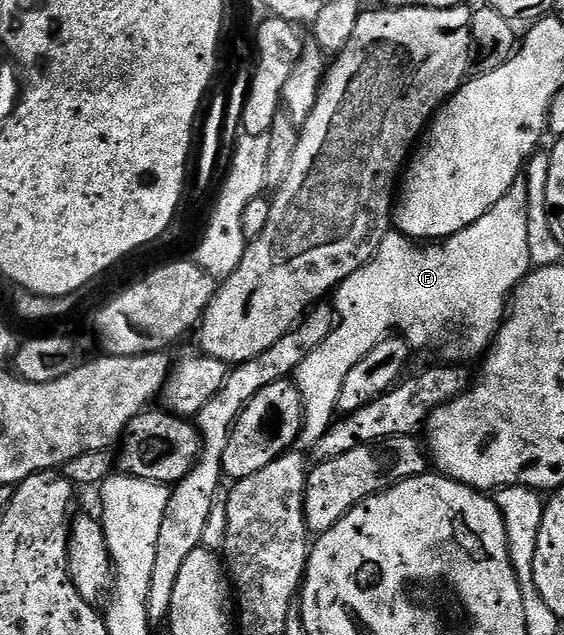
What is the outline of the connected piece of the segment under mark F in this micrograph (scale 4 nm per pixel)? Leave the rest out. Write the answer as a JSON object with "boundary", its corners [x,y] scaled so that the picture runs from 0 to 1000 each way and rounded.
{"boundary":[[[918,280],[906,299],[899,299],[899,306],[892,306],[892,312],[885,312],[885,318],[871,324],[871,331],[863,331],[856,343],[835,350],[835,356],[780,381],[741,387],[727,373],[691,362],[663,403],[642,422],[629,425],[629,431],[598,449],[596,504],[587,526],[576,534],[573,545],[544,557],[523,587],[537,644],[537,666],[534,682],[527,685],[525,704],[535,713],[553,713],[566,690],[580,683],[583,669],[599,654],[601,614],[608,614],[608,602],[615,597],[622,576],[629,576],[629,570],[637,570],[691,526],[707,526],[709,534],[720,535],[732,551],[777,548],[789,559],[784,562],[796,570],[832,570],[824,567],[839,567],[844,561],[846,565],[858,562],[874,534],[881,531],[881,521],[888,518],[888,506],[899,496],[899,474],[941,427],[934,375],[936,323],[934,287]]]}

